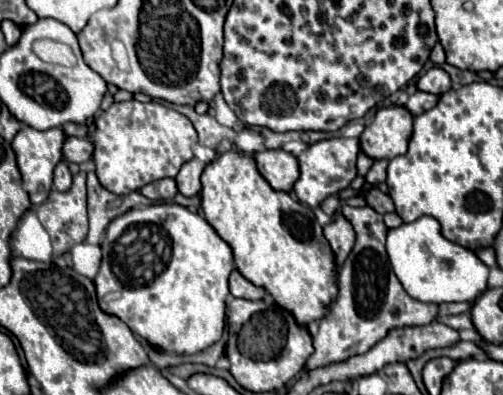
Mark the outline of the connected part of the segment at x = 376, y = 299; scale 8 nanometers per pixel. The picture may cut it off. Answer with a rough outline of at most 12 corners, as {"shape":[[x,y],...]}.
{"shape":[[371,206],[341,208],[357,242],[305,370],[435,320],[389,266]]}

